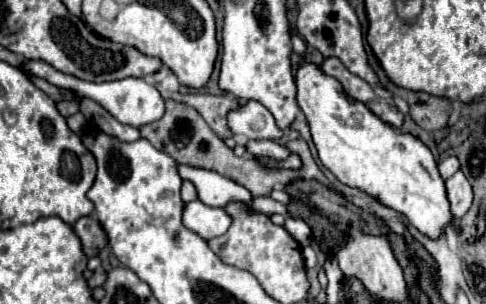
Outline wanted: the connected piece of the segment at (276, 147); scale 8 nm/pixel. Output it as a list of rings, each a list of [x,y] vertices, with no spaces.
[[[269,140],[269,142],[247,142],[247,152],[251,156],[271,156],[271,158],[285,160],[291,150],[279,142]]]

